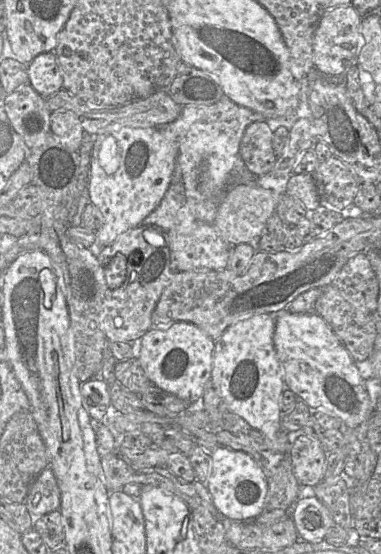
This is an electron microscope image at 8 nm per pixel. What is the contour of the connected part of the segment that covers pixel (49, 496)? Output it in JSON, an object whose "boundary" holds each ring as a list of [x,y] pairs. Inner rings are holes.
{"boundary":[[[51,467],[44,469],[34,480],[25,504],[34,518],[60,509],[61,493]]]}

